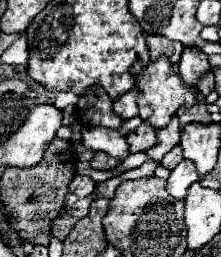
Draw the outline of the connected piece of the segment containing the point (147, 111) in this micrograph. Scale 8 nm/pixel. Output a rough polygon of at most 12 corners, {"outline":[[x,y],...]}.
{"outline":[[162,56],[136,74],[138,116],[166,128],[180,106],[196,104],[176,66]]}

